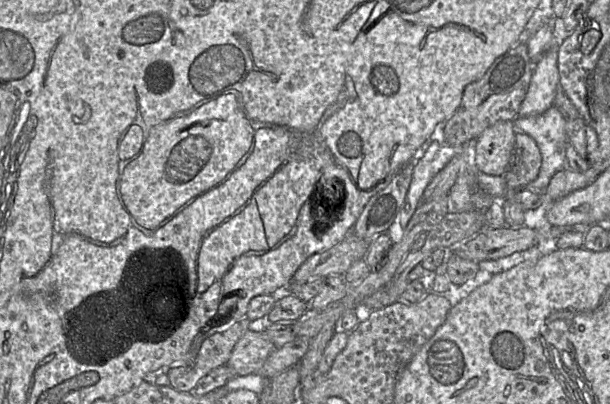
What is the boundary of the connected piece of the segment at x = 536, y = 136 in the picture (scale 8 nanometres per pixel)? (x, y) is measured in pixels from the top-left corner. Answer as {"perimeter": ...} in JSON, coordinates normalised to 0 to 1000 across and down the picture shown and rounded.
{"perimeter":[[[905,262],[880,287],[848,287],[841,307],[846,329],[856,327],[877,347],[889,386],[880,441],[861,468],[879,480],[892,480],[907,433],[928,413],[931,354],[926,322],[928,295],[911,262]]]}

